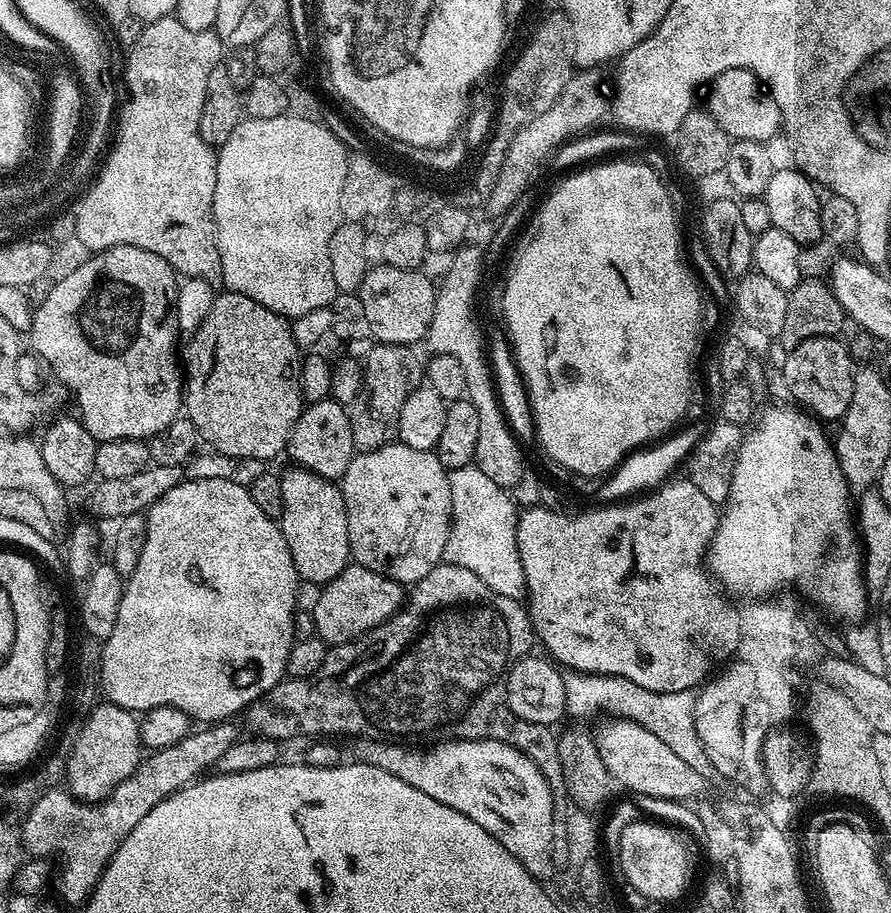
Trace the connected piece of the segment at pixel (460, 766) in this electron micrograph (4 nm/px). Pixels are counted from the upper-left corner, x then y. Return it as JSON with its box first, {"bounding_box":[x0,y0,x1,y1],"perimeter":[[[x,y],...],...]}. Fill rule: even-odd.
{"bounding_box":[360,738,554,882],"perimeter":[[[448,738],[436,742],[433,748],[403,748],[400,742],[368,742],[360,748],[363,763],[373,764],[386,774],[394,774],[394,778],[402,778],[414,790],[422,790],[422,794],[430,794],[434,802],[442,802],[442,806],[450,806],[450,810],[458,810],[458,814],[466,814],[470,822],[478,822],[486,834],[498,838],[518,862],[534,879],[548,882],[554,871],[552,863],[552,843],[554,842],[554,806],[552,791],[541,774],[540,768],[525,754],[519,752],[512,744],[505,744],[499,738]]]}

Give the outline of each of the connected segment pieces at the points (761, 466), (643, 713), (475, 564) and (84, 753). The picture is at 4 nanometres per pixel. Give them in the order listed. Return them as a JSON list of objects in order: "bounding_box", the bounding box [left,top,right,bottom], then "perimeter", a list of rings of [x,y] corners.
[{"bounding_box":[707,406,870,622],"perimeter":[[[796,406],[772,407],[776,408],[766,409],[764,417],[762,412],[741,439],[732,475],[735,484],[731,504],[726,504],[724,523],[717,523],[716,533],[708,543],[707,571],[717,585],[728,584],[731,595],[739,598],[771,596],[778,592],[780,584],[797,581],[800,588],[824,604],[821,613],[852,620],[848,622],[863,621],[860,619],[868,608],[870,592],[864,583],[862,548],[854,527],[854,500],[848,497],[848,479],[836,457],[833,441],[820,429],[821,421],[807,411]]]},{"bounding_box":[563,670,713,777],"perimeter":[[[568,670],[563,673],[565,682],[565,706],[567,715],[592,716],[595,712],[606,712],[611,717],[632,720],[650,730],[657,738],[662,738],[667,746],[686,762],[686,766],[696,770],[702,777],[713,771],[710,758],[699,740],[695,729],[695,706],[697,693],[655,692],[630,682],[630,678],[606,676],[598,672]]]},{"bounding_box":[443,463,528,600],"perimeter":[[[474,463],[451,469],[448,481],[452,519],[448,525],[443,563],[462,566],[462,570],[478,574],[478,578],[495,593],[520,600],[528,592],[528,580],[524,577],[520,537],[516,533],[518,507],[508,497],[509,489],[498,485]]]},{"bounding_box":[66,702,142,802],"perimeter":[[[100,702],[91,709],[83,721],[80,733],[72,744],[72,753],[66,757],[66,788],[78,800],[85,802],[99,802],[115,790],[119,784],[126,782],[130,774],[139,766],[142,759],[142,745],[140,743],[140,721],[133,713],[119,708],[117,704]]]}]

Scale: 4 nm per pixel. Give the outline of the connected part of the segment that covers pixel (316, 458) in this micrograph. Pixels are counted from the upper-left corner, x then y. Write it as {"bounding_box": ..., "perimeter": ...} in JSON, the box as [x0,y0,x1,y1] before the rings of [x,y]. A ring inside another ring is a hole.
{"bounding_box":[287,398,356,481],"perimeter":[[[331,398],[307,405],[301,411],[298,422],[288,439],[287,455],[292,455],[297,465],[309,468],[327,480],[339,481],[350,466],[356,447],[350,434],[348,408]]]}

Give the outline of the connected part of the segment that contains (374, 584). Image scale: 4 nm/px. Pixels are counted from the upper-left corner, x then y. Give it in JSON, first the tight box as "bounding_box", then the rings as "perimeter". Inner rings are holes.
{"bounding_box":[311,563,405,646],"perimeter":[[[349,563],[338,578],[322,587],[318,606],[311,612],[316,635],[329,646],[350,643],[390,619],[405,599],[405,589],[397,580],[386,578],[361,564]]]}

